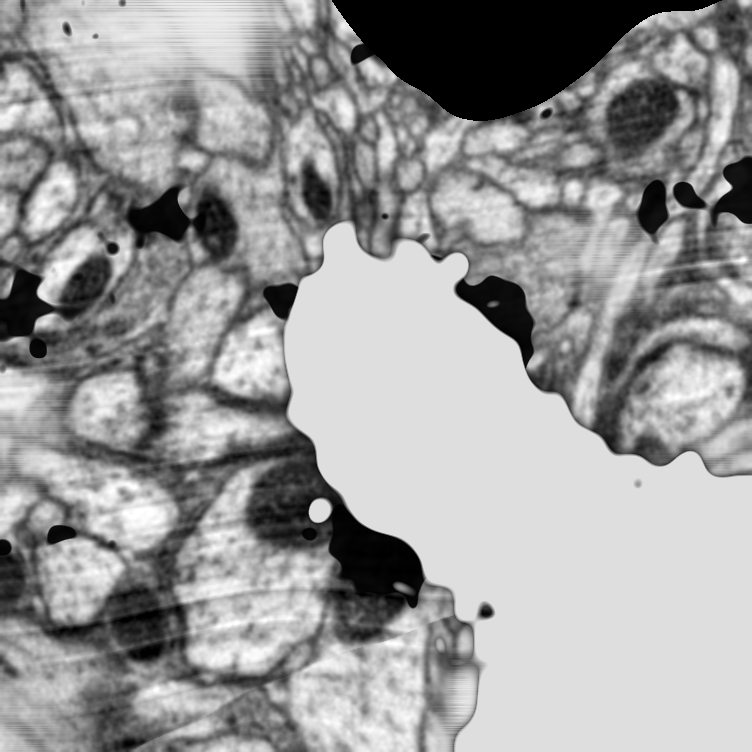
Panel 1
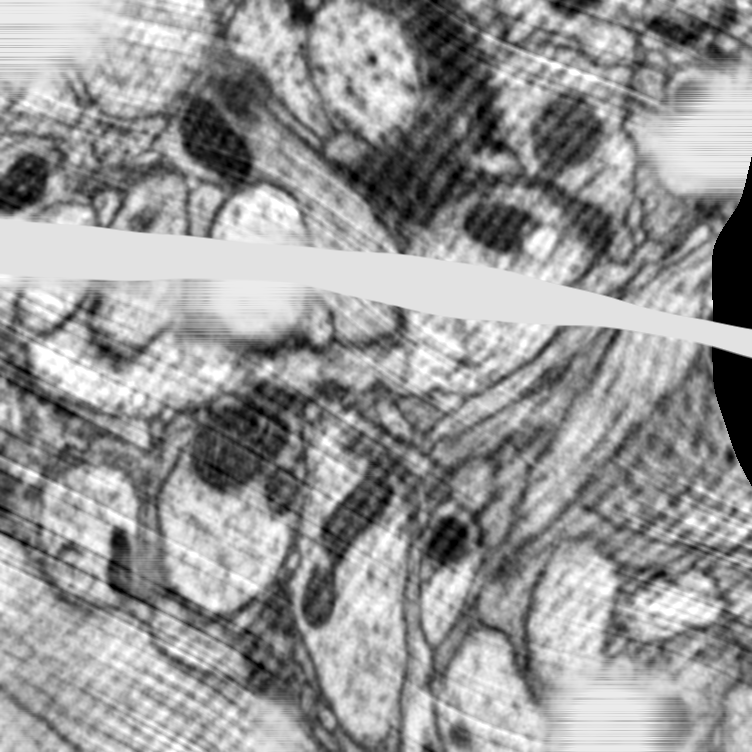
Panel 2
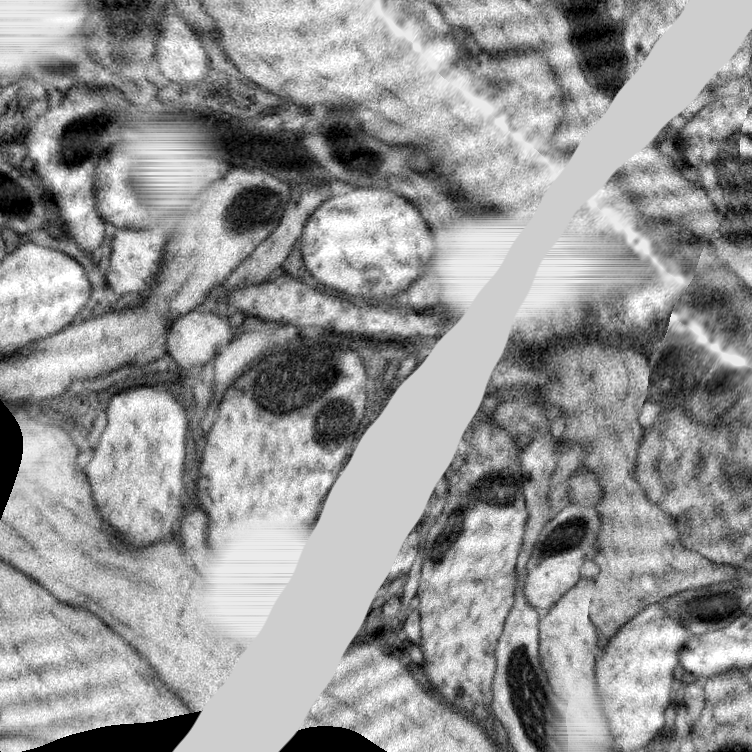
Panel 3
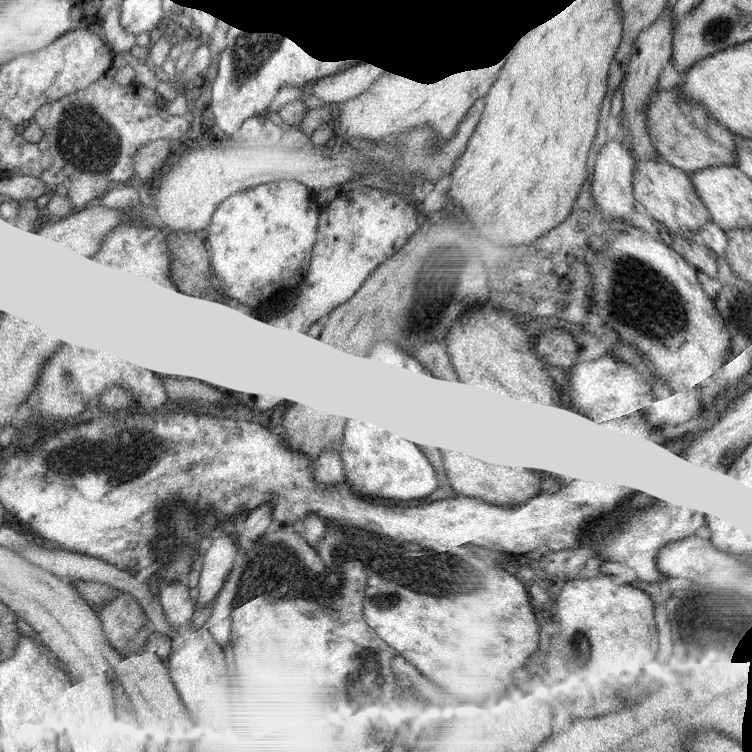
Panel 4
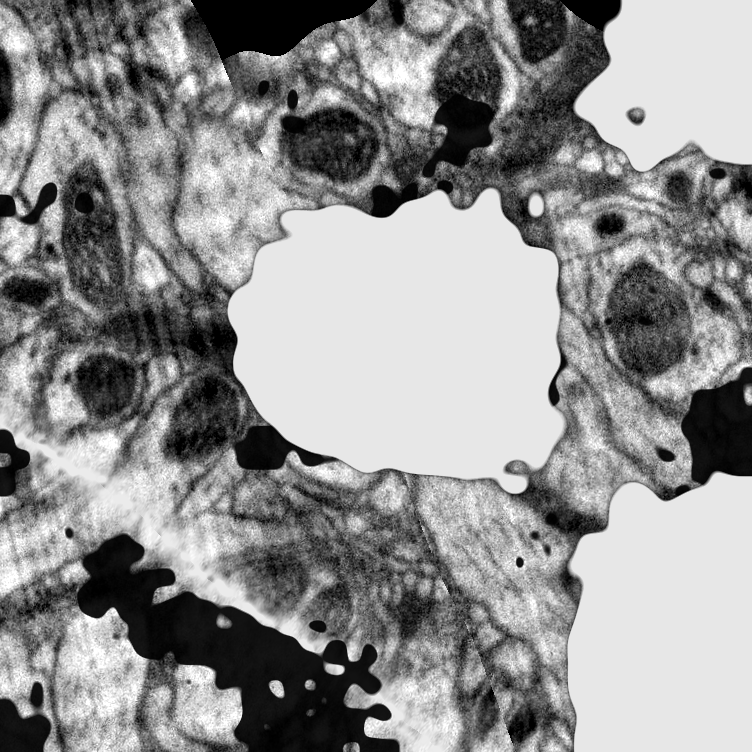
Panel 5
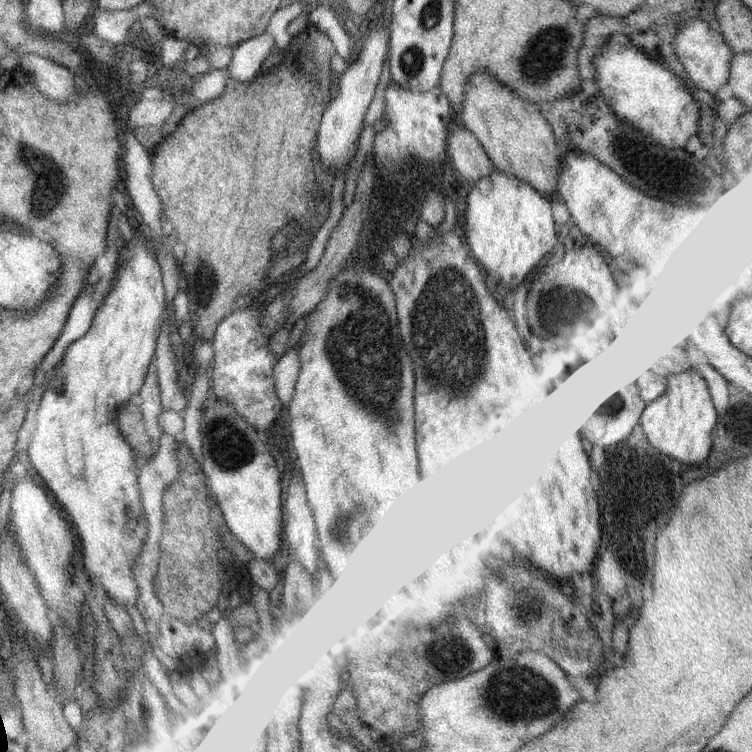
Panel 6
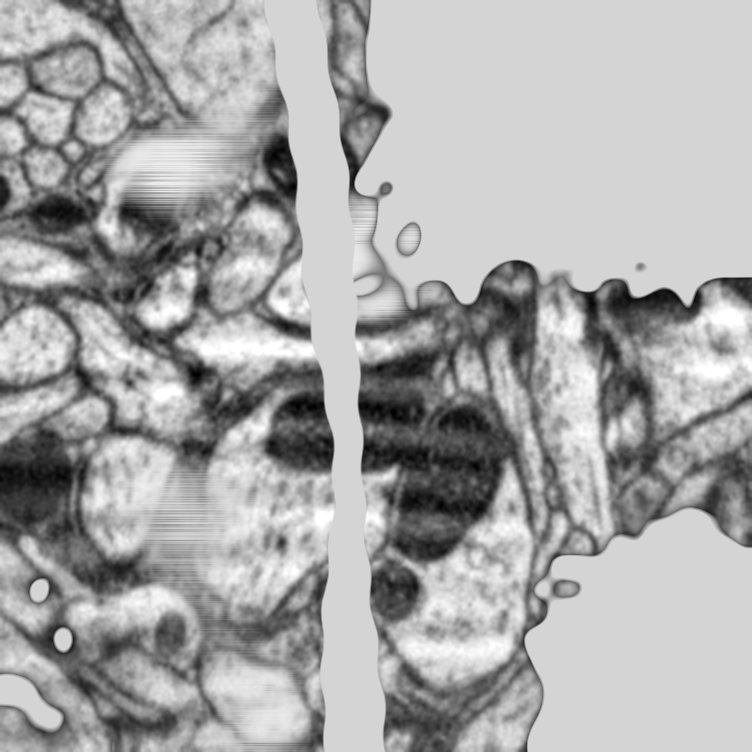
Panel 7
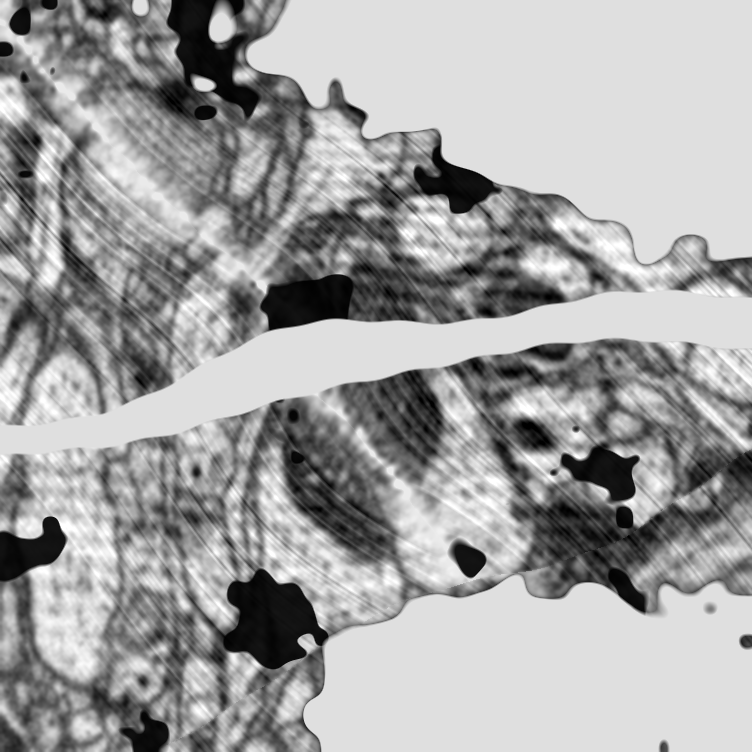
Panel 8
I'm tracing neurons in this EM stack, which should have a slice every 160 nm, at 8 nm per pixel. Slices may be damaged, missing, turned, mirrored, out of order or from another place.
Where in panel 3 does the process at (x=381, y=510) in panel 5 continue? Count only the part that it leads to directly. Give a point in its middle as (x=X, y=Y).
(x=423, y=295)

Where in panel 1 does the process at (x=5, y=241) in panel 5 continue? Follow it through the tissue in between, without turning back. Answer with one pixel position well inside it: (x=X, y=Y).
(x=52, y=199)

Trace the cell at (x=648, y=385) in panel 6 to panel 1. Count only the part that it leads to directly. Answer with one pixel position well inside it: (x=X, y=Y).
(x=50, y=518)

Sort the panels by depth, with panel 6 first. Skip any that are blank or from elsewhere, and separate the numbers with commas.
6, 8, 1, 7, 4, 2, 3, 5

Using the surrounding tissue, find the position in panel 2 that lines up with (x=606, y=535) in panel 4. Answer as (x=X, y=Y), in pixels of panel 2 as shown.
(x=91, y=391)

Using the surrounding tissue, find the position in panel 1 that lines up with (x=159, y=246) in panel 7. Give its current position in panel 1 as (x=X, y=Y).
(x=66, y=358)

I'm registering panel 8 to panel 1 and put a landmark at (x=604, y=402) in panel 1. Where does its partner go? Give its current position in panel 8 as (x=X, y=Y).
(x=105, y=333)

